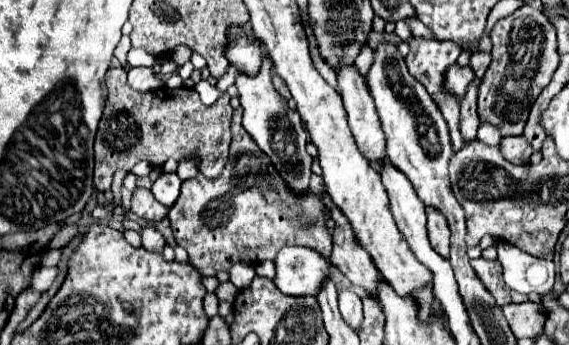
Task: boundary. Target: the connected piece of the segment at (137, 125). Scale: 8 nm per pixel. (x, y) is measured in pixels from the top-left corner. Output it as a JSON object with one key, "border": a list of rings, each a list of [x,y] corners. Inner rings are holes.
{"border":[[[110,68],[106,72],[106,88],[108,88],[108,100],[104,114],[98,124],[96,140],[94,140],[94,186],[96,190],[110,190],[114,174],[118,170],[130,172],[136,162],[146,160],[152,166],[162,166],[168,158],[184,158],[190,154],[200,156],[200,172],[206,174],[206,178],[216,178],[222,174],[226,162],[229,160],[229,149],[232,140],[231,122],[233,108],[230,106],[228,96],[220,96],[216,104],[204,106],[200,102],[200,96],[194,88],[162,88],[156,92],[136,94],[126,82],[126,70],[124,68]]]}

